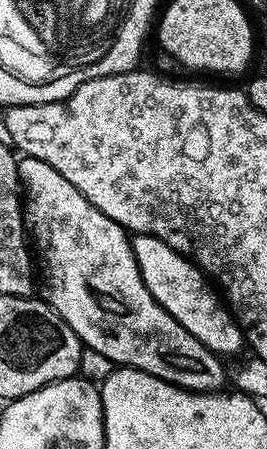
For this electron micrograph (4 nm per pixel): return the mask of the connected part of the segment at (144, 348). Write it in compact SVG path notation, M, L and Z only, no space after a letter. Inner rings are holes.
M23 156L17 162L16 177L22 180L22 185L26 188L26 197L24 193L24 225L28 230L29 236L32 238L33 248L36 250L36 253L36 248L38 248L38 253L42 256L42 269L46 272L45 300L61 315L62 322L68 327L72 327L75 335L82 340L83 346L94 348L101 355L106 356L108 360L112 361L115 366L139 369L156 379L164 379L168 383L178 385L181 389L191 389L193 393L219 392L228 381L227 366L222 366L223 358L215 353L213 349L209 349L206 346L206 342L196 339L191 333L184 331L184 327L180 323L176 323L176 319L168 315L168 311L164 307L160 307L160 303L156 299L152 299L148 287L144 287L142 276L138 271L138 264L134 261L134 250L122 226L117 225L112 219L108 219L108 215L101 213L83 193L76 191L76 187L72 187L72 183L68 183L68 179L64 179L64 175L60 175L60 171L56 171L47 161Z

